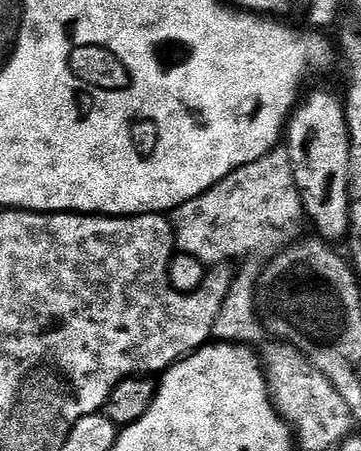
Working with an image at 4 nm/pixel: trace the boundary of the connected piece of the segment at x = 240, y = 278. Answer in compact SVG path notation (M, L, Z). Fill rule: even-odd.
M280 144L270 150L259 160L253 160L247 165L229 173L225 180L219 181L213 188L206 190L199 197L195 197L179 206L171 214L172 230L178 251L183 254L196 256L204 265L222 265L233 260L251 260L237 270L232 277L229 292L223 302L221 312L213 324L213 335L221 342L246 344L252 348L259 348L263 342L265 326L261 321L258 305L258 285L261 281L261 264L255 261L259 254L263 260L270 259L279 253L284 246L290 246L300 237L299 221L304 221L303 201L293 176L293 168L289 160L286 145Z

